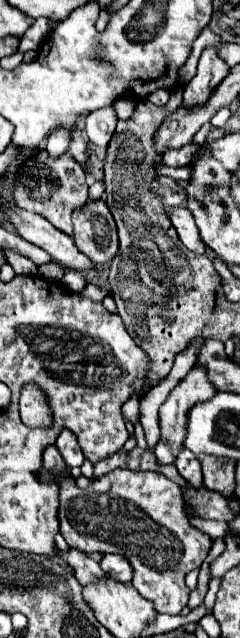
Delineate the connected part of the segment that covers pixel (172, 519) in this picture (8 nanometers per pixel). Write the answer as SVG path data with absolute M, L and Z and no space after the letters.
M114 469L110 475L100 477L100 483L92 483L88 489L82 491L76 487L70 475L54 477L50 471L42 471L40 479L42 481L52 479L60 485L60 535L66 539L70 547L84 553L100 551L124 555L134 569L132 585L144 599L156 605L158 613L178 615L182 607L186 607L190 589L186 587L184 579L190 571L202 565L206 551L212 545L212 539L188 523L186 513L182 509L182 489L174 481L156 471Z

